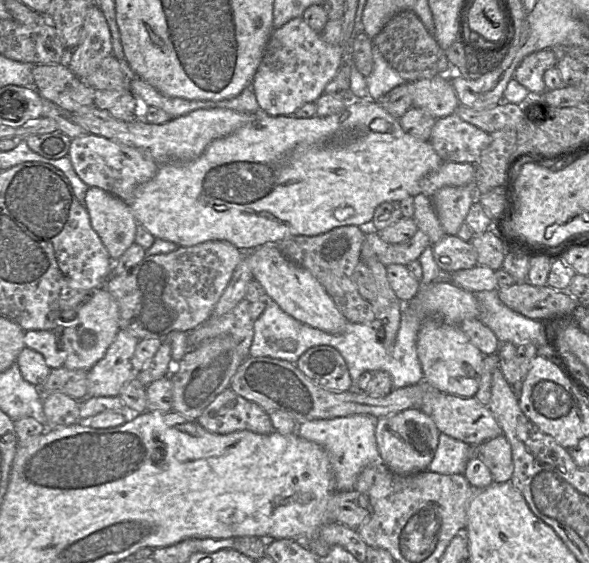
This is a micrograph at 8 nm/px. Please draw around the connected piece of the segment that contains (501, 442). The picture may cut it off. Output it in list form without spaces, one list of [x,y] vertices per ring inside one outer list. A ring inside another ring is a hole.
[[[503,434],[479,445],[476,456],[489,468],[494,483],[511,481],[513,474],[512,450]]]

